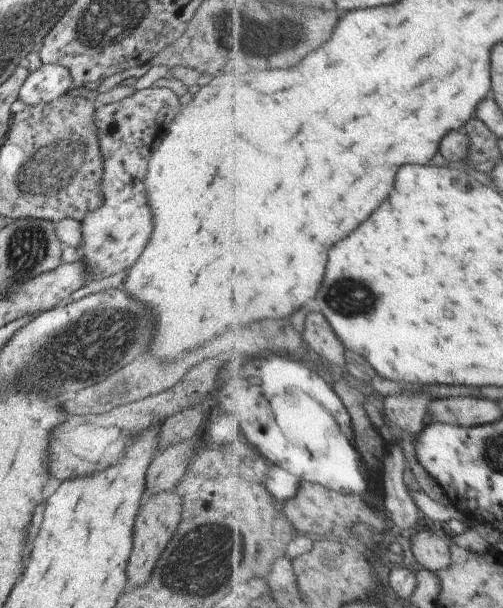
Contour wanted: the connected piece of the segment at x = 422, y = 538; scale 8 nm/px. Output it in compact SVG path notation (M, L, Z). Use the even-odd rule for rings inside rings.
M432 529L412 535L411 547L417 561L431 571L448 569L453 563L453 554L444 538L432 535Z

